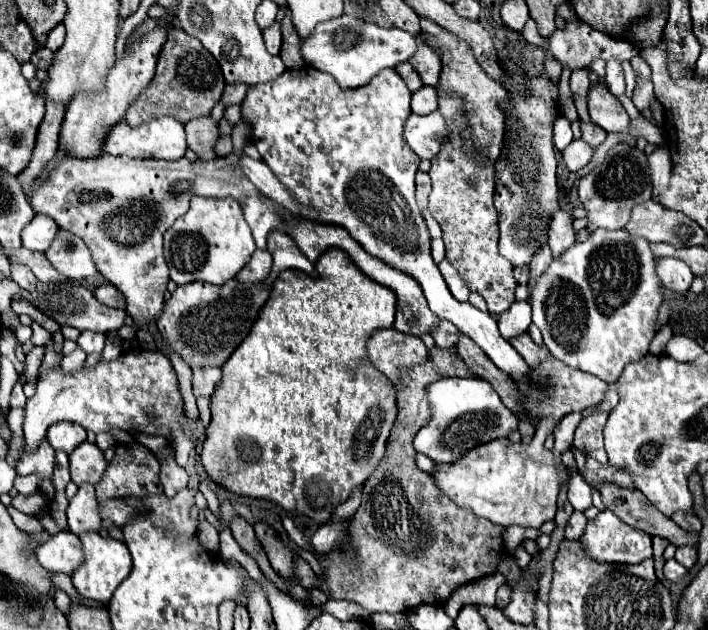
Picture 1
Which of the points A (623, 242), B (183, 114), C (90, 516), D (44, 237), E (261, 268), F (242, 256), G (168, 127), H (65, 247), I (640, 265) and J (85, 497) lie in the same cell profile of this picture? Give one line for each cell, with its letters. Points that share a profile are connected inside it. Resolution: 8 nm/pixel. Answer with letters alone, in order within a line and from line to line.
A I
B
C J
D
E
F
G
H

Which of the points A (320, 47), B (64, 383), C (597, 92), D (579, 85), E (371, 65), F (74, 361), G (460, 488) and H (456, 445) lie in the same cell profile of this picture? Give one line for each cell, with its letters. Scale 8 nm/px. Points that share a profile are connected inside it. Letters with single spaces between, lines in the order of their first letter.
A E
B
C
D
F
G
H

